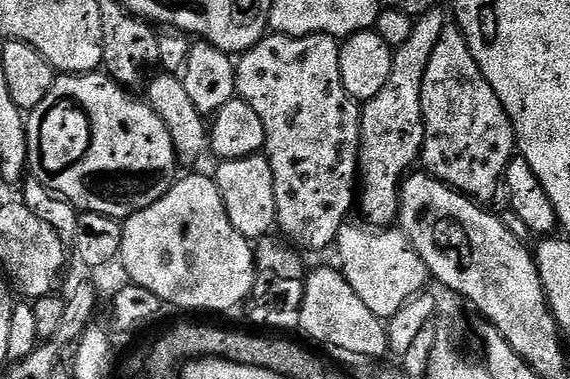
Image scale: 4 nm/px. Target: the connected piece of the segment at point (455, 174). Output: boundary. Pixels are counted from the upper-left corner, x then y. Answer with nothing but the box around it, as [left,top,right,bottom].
[419,23,517,202]

